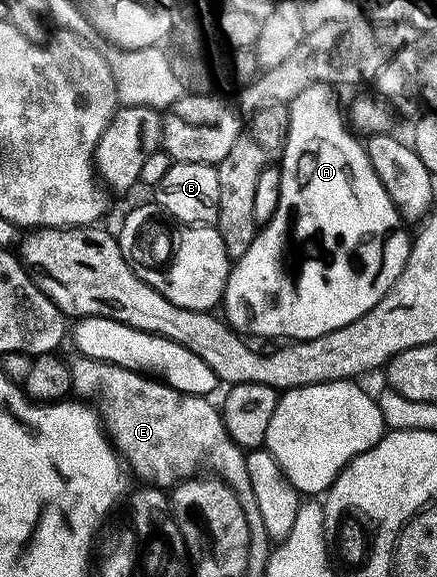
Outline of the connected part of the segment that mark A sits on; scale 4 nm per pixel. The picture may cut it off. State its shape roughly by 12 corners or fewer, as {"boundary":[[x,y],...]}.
{"boundary":[[333,85],[289,105],[281,198],[225,321],[307,342],[397,284],[413,234]]}

